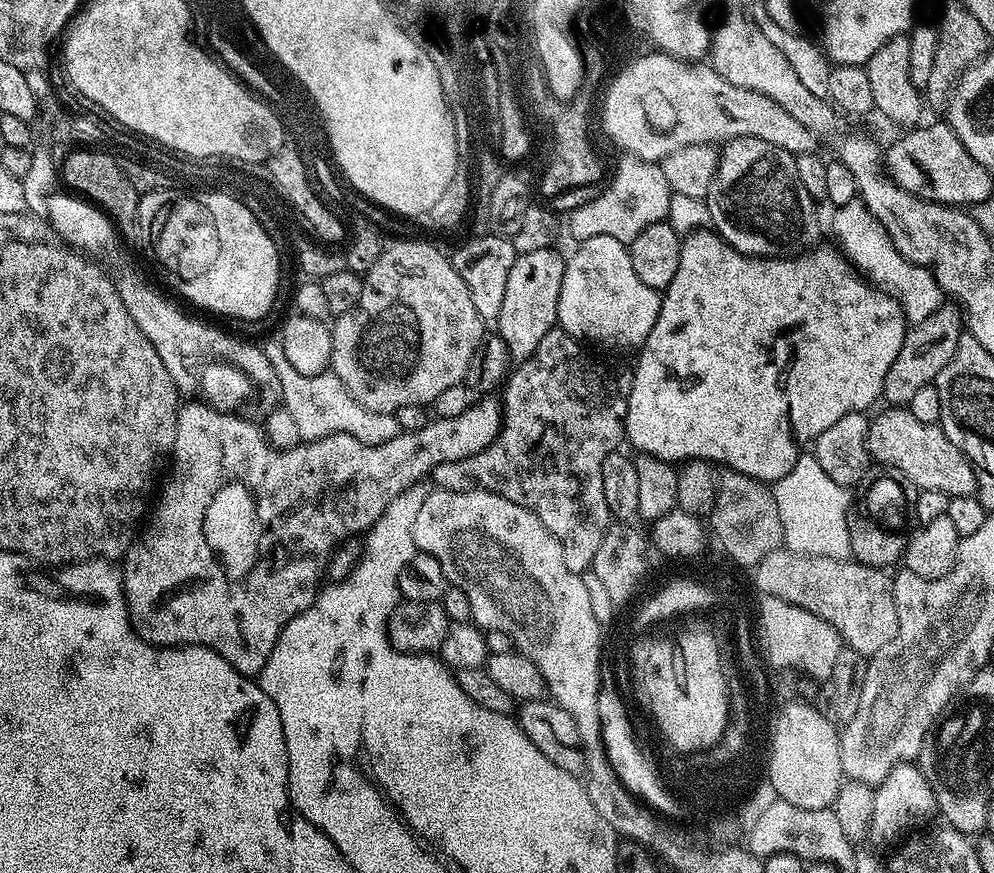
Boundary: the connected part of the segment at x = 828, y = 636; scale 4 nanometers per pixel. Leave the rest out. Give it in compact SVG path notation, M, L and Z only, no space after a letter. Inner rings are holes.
M760 596L759 606L755 609L754 632L758 637L758 648L763 659L776 668L785 668L788 672L805 672L812 680L831 681L834 674L834 662L838 662L838 654L842 641L838 630L830 626L818 614L810 614L802 606L794 606L790 602L782 602L782 598Z

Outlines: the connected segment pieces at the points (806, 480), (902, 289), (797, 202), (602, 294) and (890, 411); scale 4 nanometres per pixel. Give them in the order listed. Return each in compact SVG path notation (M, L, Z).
M802 458L774 485L778 514L782 518L784 544L792 552L807 556L849 559L850 530L848 510L850 492L845 485L834 482L814 458Z
M851 200L839 205L833 212L836 213L832 216L832 232L840 239L840 251L848 257L856 271L869 284L876 285L899 302L900 308L904 311L904 319L909 325L922 322L945 303L944 292L938 286L932 271L911 264L897 250L886 229L874 218L874 214L870 214L865 204Z
M745 136L727 141L719 149L715 196L716 201L708 204L711 227L743 256L799 256L817 247L817 205L798 182L796 157L782 146Z
M600 236L580 242L576 249L573 256L567 257L564 266L557 325L566 330L566 334L589 345L643 348L650 330L654 330L654 318L658 318L661 293L646 286L646 282L634 274L628 244L617 238Z
M888 406L885 409L885 412L878 413L876 417L873 415L868 426L868 455L877 465L902 470L908 483L915 484L920 490L938 490L950 498L977 495L976 471L972 469L972 464L964 457L962 450L958 450L958 446L954 446L954 442L946 438L939 424L918 422L918 418L914 418L914 414L910 414L904 406Z

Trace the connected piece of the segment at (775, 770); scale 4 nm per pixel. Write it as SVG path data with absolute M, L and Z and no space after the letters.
M785 703L787 709L780 718L777 728L775 755L772 766L767 770L770 780L778 790L778 794L786 802L794 806L802 806L802 810L822 810L832 808L838 798L838 790L846 777L842 770L840 757L840 732L837 725L828 719L823 711L811 708L808 704Z

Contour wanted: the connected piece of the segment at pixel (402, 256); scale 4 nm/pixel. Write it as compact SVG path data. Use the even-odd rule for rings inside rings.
M400 240L397 244L389 243L384 252L374 262L374 266L363 277L364 289L362 298L358 298L358 306L346 314L335 317L331 325L332 330L332 366L331 371L335 372L339 383L344 385L354 399L367 410L393 413L400 406L425 404L431 406L434 398L442 394L449 386L465 383L467 367L470 366L471 358L475 351L481 346L486 336L486 324L481 320L478 310L474 310L474 302L470 302L470 290L466 290L466 282L454 270L451 259L447 255L443 256L432 244L427 244L424 240Z

